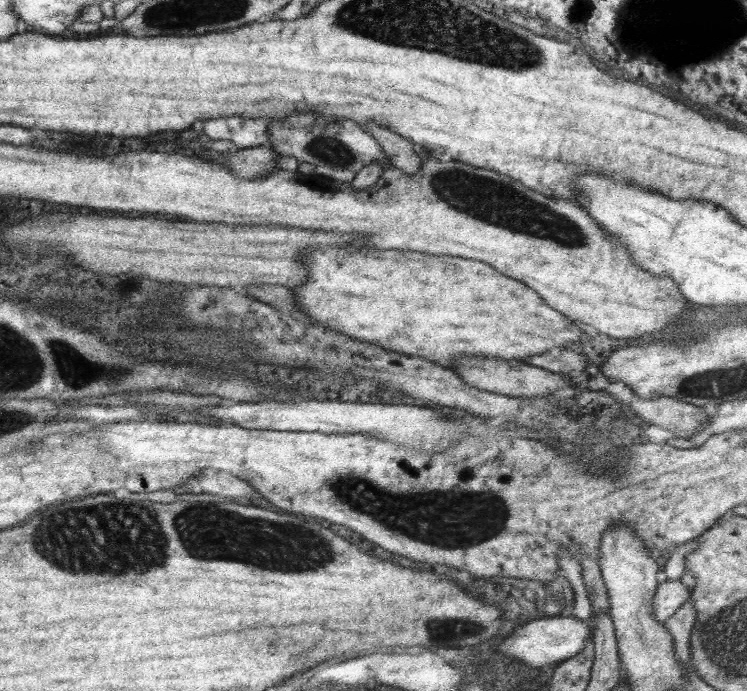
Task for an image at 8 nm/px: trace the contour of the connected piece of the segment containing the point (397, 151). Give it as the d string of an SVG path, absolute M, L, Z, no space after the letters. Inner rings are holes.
M373 122L360 125L381 146L395 168L408 175L420 172L422 155L416 154L412 150L413 145L406 138Z

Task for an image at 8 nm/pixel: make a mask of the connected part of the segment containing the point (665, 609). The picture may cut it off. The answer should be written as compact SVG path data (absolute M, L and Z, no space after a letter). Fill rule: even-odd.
M666 579L658 583L653 596L653 613L658 622L666 622L691 598L689 588L681 580Z

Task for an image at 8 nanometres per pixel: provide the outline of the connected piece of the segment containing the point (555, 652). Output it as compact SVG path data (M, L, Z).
M572 616L556 618L540 618L534 622L524 624L522 628L516 628L512 634L502 639L497 645L498 652L508 658L522 661L531 668L544 668L576 656L584 650L588 641L592 641L594 628L590 628L587 620L578 620Z

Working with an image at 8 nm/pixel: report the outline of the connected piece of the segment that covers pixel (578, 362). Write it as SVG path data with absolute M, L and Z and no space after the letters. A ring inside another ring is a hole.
M552 348L550 356L548 352L540 356L532 356L528 360L523 360L532 366L549 370L558 374L572 375L584 371L587 366L586 356L582 354L582 348Z

